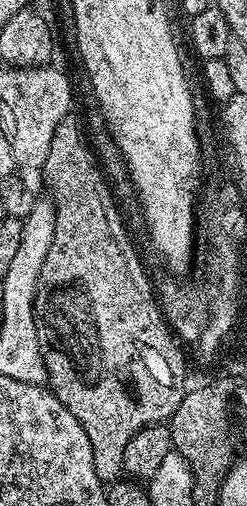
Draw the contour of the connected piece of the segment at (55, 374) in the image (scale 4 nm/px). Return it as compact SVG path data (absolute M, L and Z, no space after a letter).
M72 116L63 118L58 124L58 128L54 128L54 140L50 140L50 156L46 156L46 164L42 171L44 182L48 185L49 192L52 193L50 201L56 209L56 219L54 220L54 240L50 240L50 252L46 252L46 264L42 264L42 272L36 281L36 299L32 305L32 311L34 312L34 328L38 332L42 360L48 373L47 385L50 387L51 393L55 394L56 399L74 416L74 420L78 420L78 424L82 424L86 436L90 436L90 448L94 448L94 472L98 472L98 480L105 484L111 484L121 477L124 469L126 444L130 444L130 440L134 440L134 436L143 426L167 423L174 416L178 404L182 404L186 393L186 385L184 386L184 356L186 360L186 354L163 316L156 296L152 292L148 274L143 270L138 252L135 251L134 243L127 238L126 229L123 228L120 219L120 211L116 208L112 191L108 189L104 171L98 165L93 147L86 134L84 138L84 130L75 122L74 118Z

